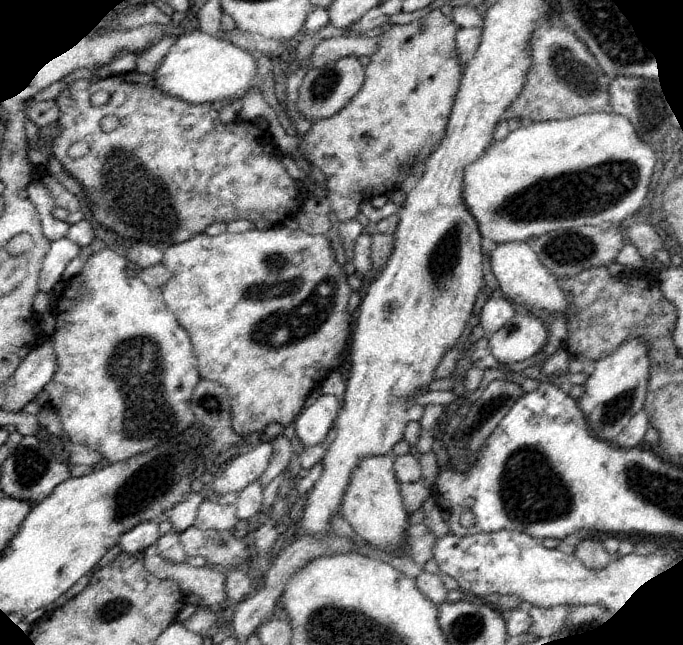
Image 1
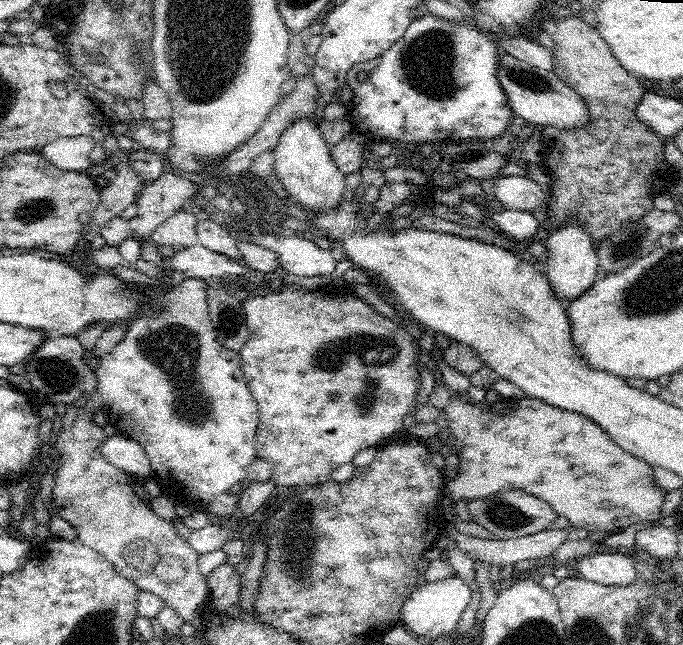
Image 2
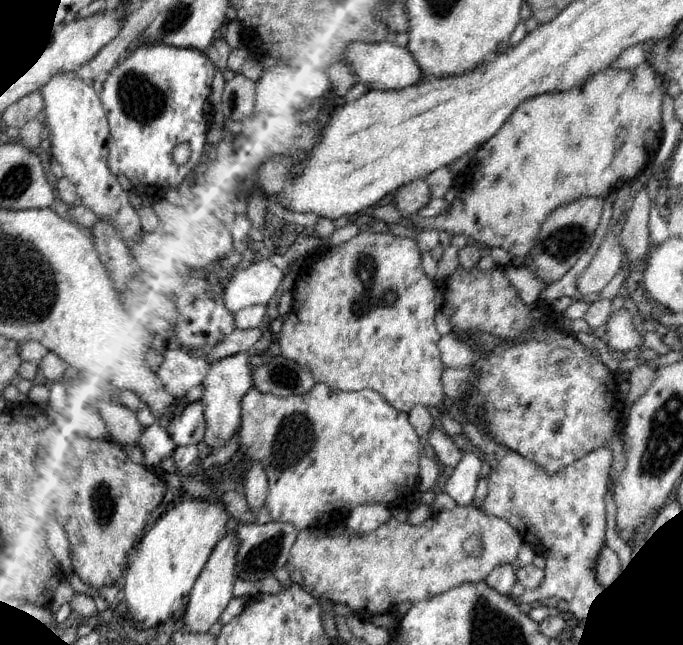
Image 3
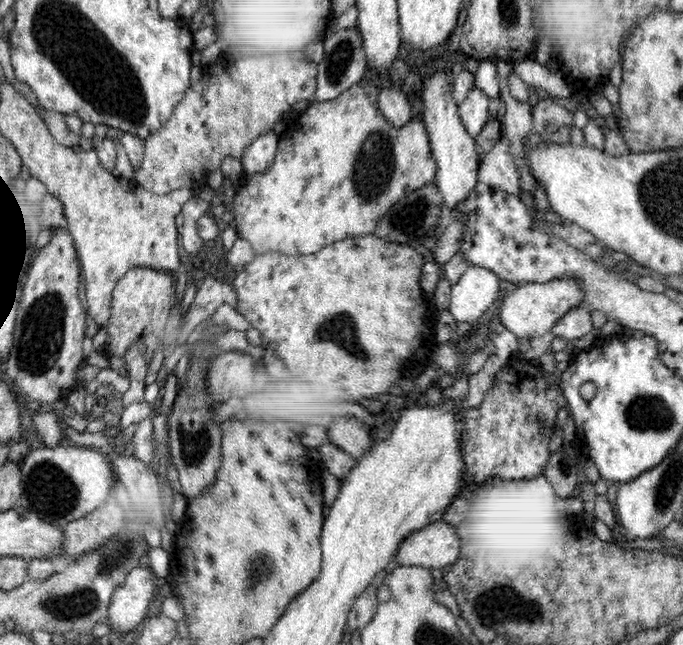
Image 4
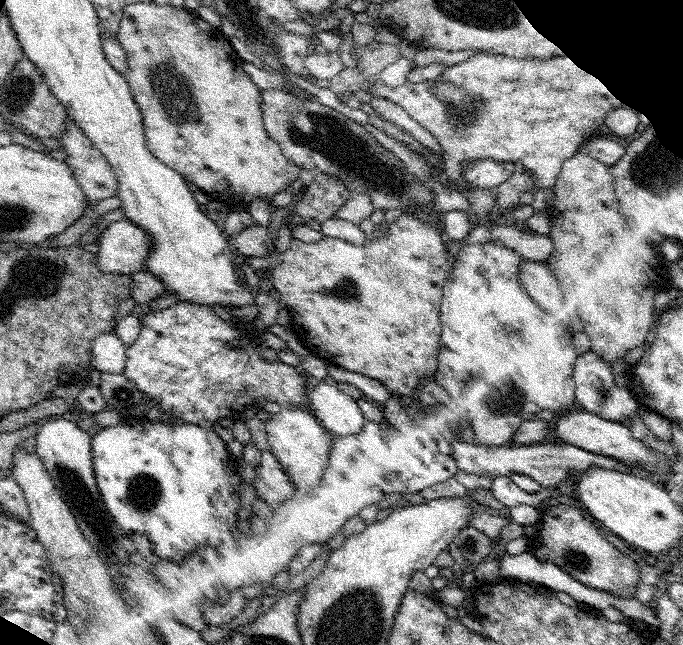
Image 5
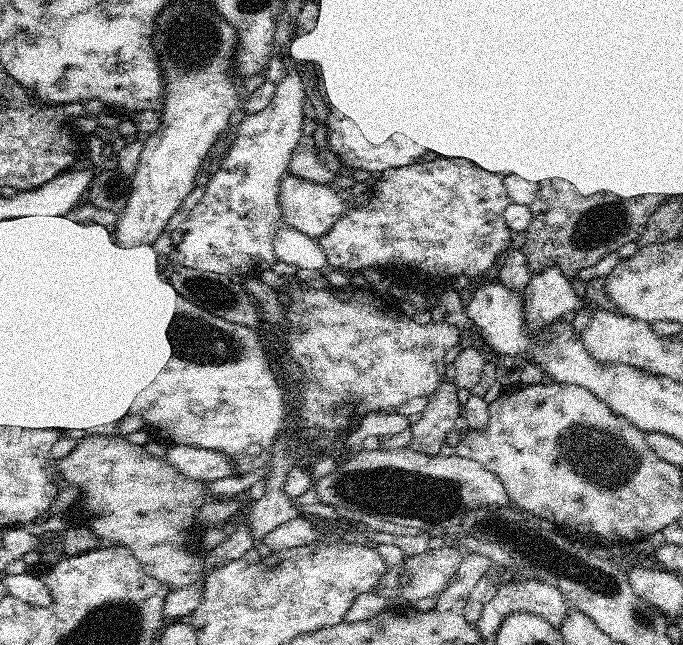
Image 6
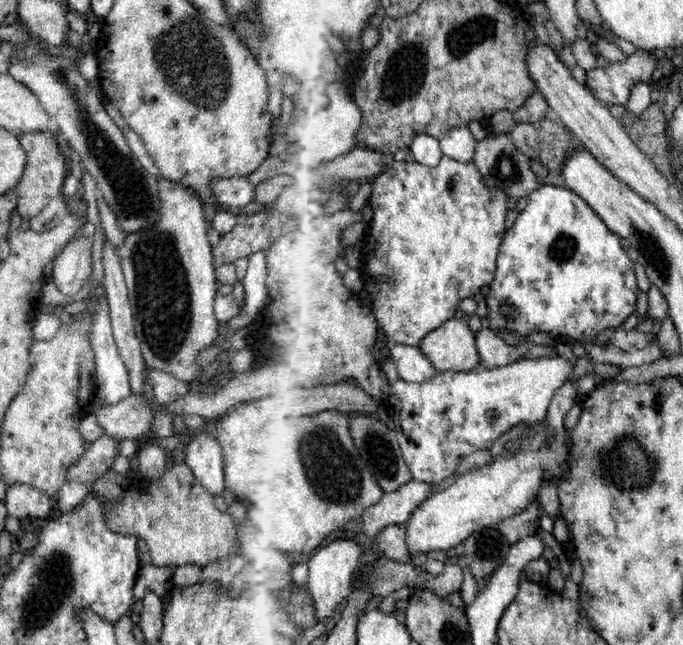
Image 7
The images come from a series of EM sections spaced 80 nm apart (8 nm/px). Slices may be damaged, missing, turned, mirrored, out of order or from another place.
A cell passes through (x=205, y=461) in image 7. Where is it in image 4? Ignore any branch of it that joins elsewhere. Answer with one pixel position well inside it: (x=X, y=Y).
(x=259, y=155)

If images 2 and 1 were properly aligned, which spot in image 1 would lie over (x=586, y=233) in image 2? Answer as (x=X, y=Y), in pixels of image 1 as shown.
(x=542, y=277)

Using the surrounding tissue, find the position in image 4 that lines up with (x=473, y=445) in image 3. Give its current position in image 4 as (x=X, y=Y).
(x=194, y=250)

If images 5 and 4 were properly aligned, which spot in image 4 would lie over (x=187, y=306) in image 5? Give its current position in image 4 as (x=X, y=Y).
(x=457, y=459)

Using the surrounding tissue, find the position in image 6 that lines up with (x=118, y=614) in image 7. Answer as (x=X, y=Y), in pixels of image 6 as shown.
(x=62, y=577)

